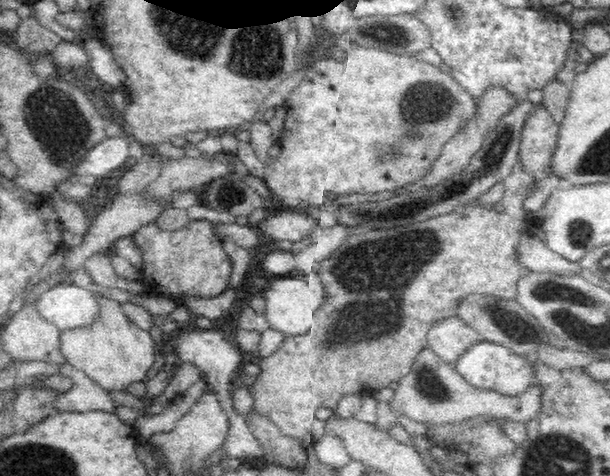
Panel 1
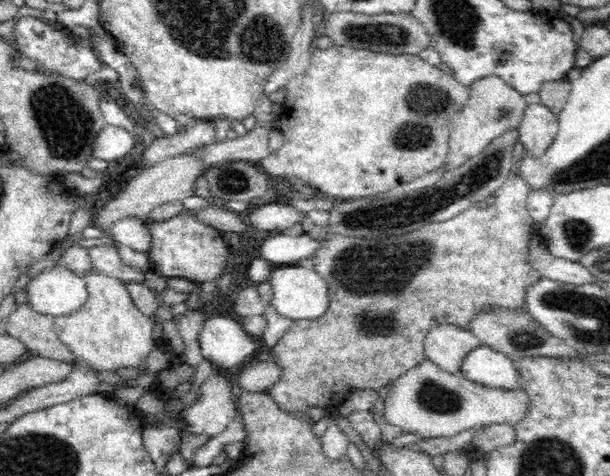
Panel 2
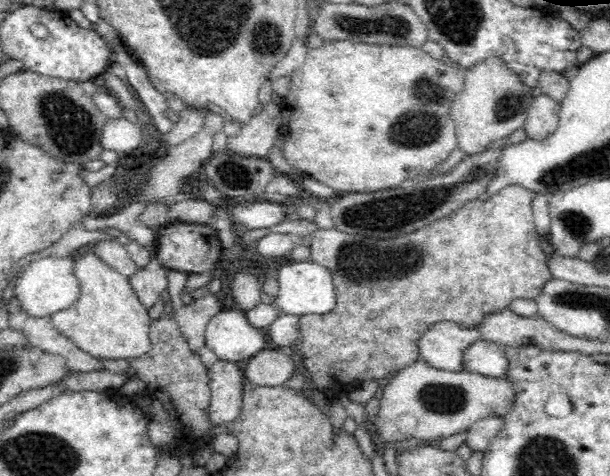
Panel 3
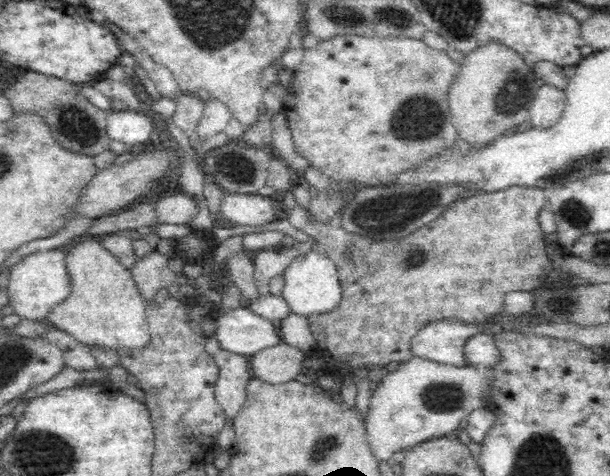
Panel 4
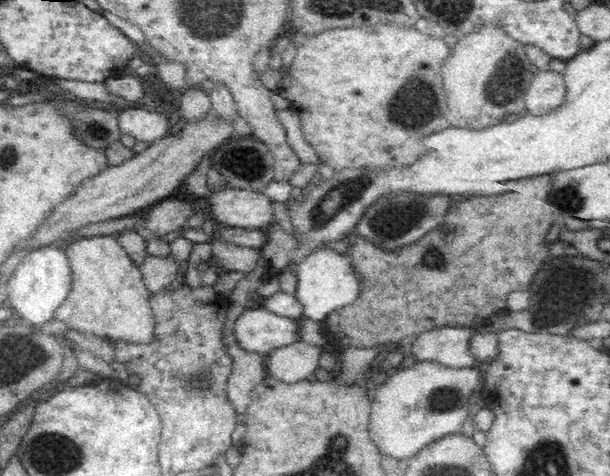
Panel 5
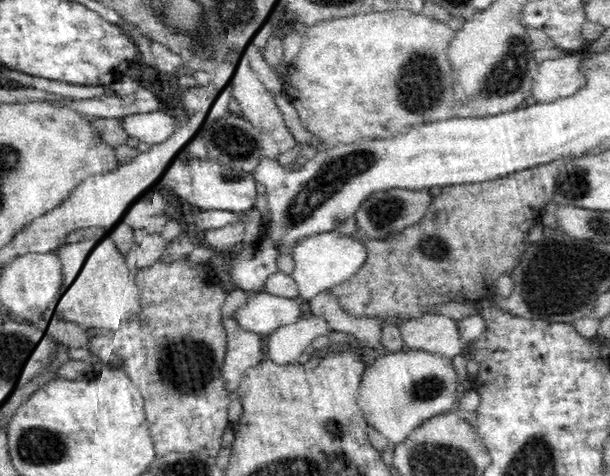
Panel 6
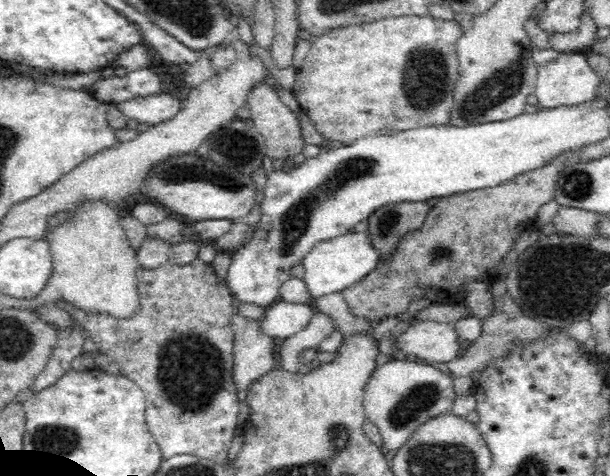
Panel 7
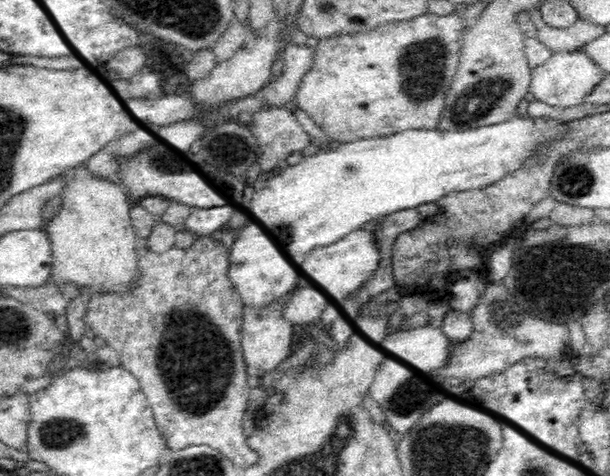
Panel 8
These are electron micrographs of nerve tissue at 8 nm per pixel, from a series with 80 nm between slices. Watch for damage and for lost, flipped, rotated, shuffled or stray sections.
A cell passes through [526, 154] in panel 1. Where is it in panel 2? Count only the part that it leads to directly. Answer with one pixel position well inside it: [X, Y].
[539, 125]

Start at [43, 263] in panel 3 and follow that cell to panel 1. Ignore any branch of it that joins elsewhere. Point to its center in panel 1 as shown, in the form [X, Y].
[67, 307]

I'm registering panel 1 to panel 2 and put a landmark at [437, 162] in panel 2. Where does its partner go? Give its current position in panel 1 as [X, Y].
[438, 154]

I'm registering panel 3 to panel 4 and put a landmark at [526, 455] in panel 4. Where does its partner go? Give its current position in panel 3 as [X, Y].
[526, 455]

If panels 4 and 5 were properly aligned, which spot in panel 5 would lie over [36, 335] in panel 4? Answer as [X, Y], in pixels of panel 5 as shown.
[43, 339]

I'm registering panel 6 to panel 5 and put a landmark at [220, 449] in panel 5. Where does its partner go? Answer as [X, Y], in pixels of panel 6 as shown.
[210, 436]

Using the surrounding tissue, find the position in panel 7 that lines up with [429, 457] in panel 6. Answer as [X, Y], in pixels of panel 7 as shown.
[430, 465]

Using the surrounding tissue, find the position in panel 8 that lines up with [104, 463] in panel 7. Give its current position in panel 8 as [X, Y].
[106, 461]

